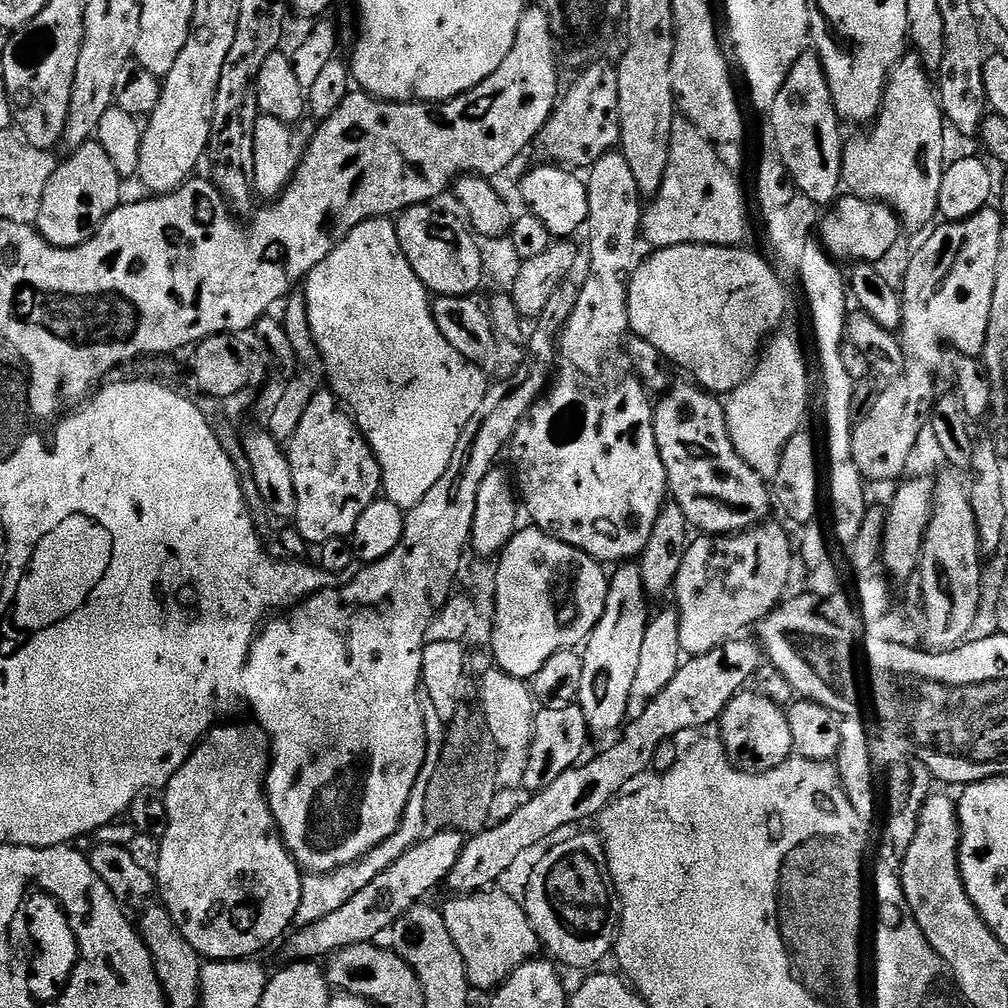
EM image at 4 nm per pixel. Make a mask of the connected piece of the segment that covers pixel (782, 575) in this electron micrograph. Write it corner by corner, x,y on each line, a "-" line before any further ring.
764,522
759,526
751,529
750,534
736,534
731,538
725,539
724,544
721,548
712,549
713,541
708,538
700,538
700,541
689,543
685,553
684,561
682,566
678,570
676,575
676,583
674,585
674,597
676,596
676,603
674,603
674,608
679,613
680,619
680,649
679,651
683,653
685,657
688,658
699,658
705,656
708,652
712,652
716,648
719,648
721,644
733,639
743,628
748,628
753,624
753,626
759,625
763,621
764,617
768,615
769,612
773,611
781,603
782,597
780,595
784,592
784,587
788,584
788,575
793,575
792,568
792,558
793,553
788,552
788,536
779,528
778,525
772,524
773,522

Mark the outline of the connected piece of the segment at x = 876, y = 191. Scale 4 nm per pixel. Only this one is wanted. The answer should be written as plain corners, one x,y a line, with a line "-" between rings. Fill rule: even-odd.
916,54
905,55
892,69
884,93
884,107
880,109
868,136
856,136
844,145
843,187
859,200
888,205
900,217
903,227
924,228
940,216
940,195
946,171
944,160
944,126
946,119
937,89
933,86
929,69

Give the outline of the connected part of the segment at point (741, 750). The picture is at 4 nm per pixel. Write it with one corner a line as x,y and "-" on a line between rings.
744,690
733,696
732,701
724,707
724,713
718,721
718,739
723,744
723,750
729,760
742,772
774,770
794,752
788,721
770,701
748,691

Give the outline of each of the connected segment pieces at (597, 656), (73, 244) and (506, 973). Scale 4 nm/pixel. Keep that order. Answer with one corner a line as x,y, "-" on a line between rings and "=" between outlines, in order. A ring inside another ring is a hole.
628,562
616,570
608,580
606,606
602,610
602,618
582,648
584,665
578,707
593,733
621,731
627,717
631,686
641,659
642,640
650,619
639,567
=
98,142
83,144
71,153
69,160
55,165
42,194
42,210
35,227
46,242
56,248
77,248
100,229
105,218
120,207
122,178
110,162
110,154
=
485,890
470,896
457,895
442,908
446,930
462,954
468,971
468,982
473,989
495,989
511,976
529,958
535,957
542,948
542,936
533,924
524,905
508,892

